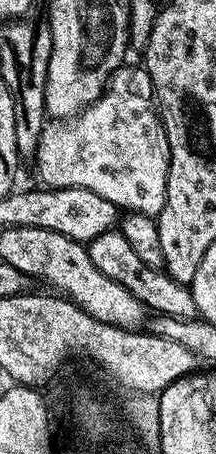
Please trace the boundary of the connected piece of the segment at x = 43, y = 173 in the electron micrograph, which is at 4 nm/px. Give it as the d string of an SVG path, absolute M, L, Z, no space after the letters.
M123 67L114 72L105 93L81 110L71 121L49 121L43 124L38 137L38 150L34 153L34 169L47 189L80 187L96 191L108 203L132 213L157 215L166 202L166 176L170 170L170 148L166 129L162 125L156 101L152 96L154 84L145 67Z

